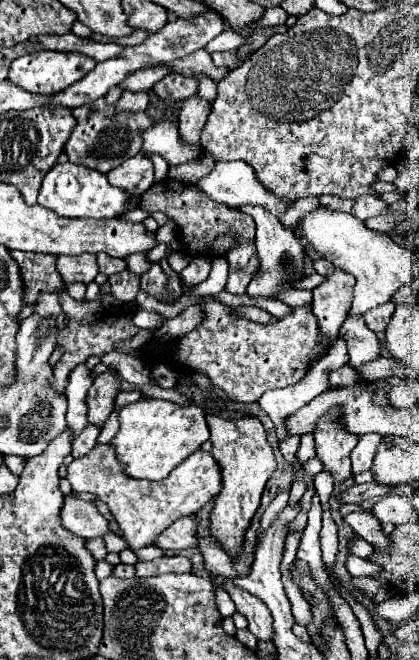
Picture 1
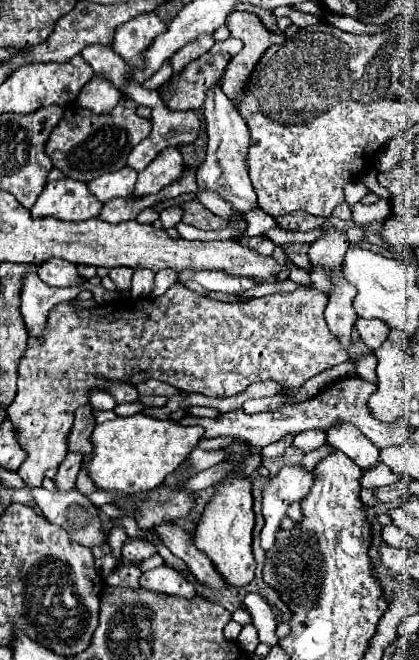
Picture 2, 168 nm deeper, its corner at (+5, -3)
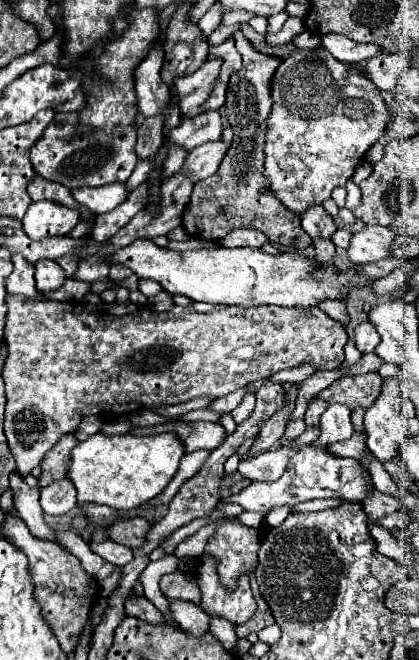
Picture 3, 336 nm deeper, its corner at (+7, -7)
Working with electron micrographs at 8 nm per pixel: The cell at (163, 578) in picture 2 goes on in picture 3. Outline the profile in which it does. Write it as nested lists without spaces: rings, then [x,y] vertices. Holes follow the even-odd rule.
[[[169,599],[169,613],[185,631],[201,635],[205,629],[209,629],[209,615],[191,601]]]

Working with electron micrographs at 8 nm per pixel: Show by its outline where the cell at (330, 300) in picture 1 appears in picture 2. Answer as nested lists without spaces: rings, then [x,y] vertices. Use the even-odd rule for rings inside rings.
[[[325,227],[321,237],[311,243],[309,259],[315,269],[311,273],[311,281],[317,291],[323,293],[331,291],[331,269],[343,263],[347,249],[349,249],[349,241],[345,231],[337,231],[333,227]]]

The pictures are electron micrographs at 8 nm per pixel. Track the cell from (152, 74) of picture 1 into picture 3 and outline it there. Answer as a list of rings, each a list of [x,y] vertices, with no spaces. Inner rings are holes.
[[[215,3],[215,5],[199,19],[199,23],[197,23],[199,29],[201,29],[201,33],[209,37],[209,35],[219,27],[221,17],[223,17],[223,15],[221,15],[221,7],[217,7],[217,3]]]

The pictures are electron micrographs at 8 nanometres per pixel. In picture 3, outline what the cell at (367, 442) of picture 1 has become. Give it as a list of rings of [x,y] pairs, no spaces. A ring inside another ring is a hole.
[[[329,405],[329,409],[321,415],[321,423],[319,423],[319,443],[321,445],[331,445],[331,443],[339,443],[343,439],[349,439],[355,429],[351,425],[351,419],[349,419],[349,409],[345,405]]]

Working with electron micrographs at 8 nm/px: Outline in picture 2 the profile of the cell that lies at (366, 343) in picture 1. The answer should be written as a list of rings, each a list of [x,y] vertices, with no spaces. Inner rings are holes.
[[[341,267],[331,271],[331,281],[335,285],[333,285],[333,291],[329,293],[325,319],[327,319],[331,333],[337,335],[339,341],[343,343],[343,347],[347,349],[351,345],[351,331],[357,321],[357,313],[353,309],[353,299],[357,295],[357,291],[351,283],[347,283]]]

